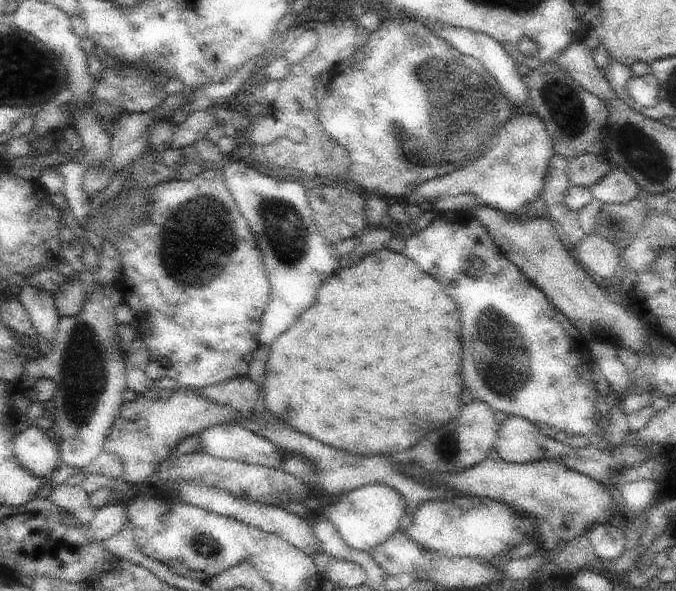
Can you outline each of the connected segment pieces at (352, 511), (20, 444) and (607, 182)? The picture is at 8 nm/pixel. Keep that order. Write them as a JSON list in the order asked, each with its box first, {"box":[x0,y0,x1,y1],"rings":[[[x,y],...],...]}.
[{"box":[322,484,406,553],"rings":[[[372,484],[358,488],[343,497],[330,501],[332,506],[323,509],[322,514],[336,526],[340,537],[350,548],[360,552],[371,553],[395,534],[400,526],[400,520],[406,516],[406,502],[390,486]]]},{"box":[14,426,62,478],"rings":[[[30,426],[14,438],[14,454],[32,476],[49,478],[62,464],[60,450],[38,426]]]},{"box":[591,165,641,204],"rings":[[[614,165],[614,168],[591,189],[591,194],[593,199],[600,200],[603,204],[627,204],[638,198],[641,189],[630,174]]]}]

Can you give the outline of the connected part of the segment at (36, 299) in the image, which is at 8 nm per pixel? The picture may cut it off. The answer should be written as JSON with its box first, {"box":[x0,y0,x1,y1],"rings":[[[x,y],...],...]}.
{"box":[17,286,61,342],"rings":[[[22,286],[17,291],[20,304],[30,316],[34,334],[54,342],[61,320],[54,296],[48,290],[34,286]]]}

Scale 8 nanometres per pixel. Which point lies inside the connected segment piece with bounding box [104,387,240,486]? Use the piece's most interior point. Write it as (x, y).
(148, 430)

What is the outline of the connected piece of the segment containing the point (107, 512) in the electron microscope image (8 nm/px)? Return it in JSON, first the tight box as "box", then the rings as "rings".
{"box":[88,502,128,541],"rings":[[[113,502],[96,509],[94,518],[88,524],[88,530],[94,534],[96,539],[104,541],[122,532],[128,527],[127,523],[127,508],[120,502]]]}

